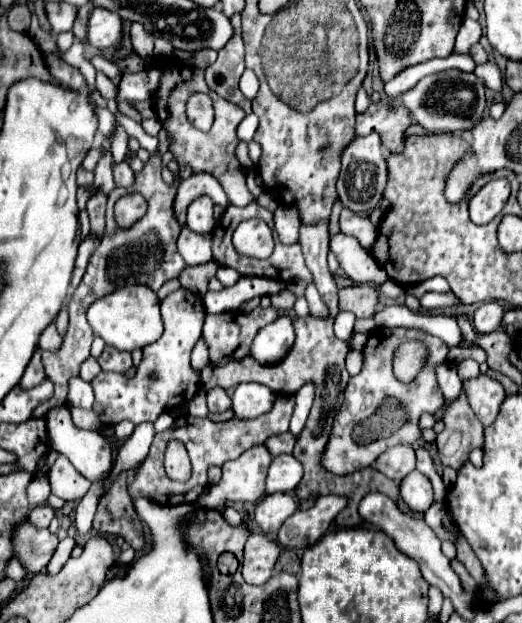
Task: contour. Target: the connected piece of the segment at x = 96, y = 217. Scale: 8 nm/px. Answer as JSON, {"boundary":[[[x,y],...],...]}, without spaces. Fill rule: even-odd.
{"boundary":[[[96,193],[88,205],[88,215],[90,215],[90,225],[92,225],[92,231],[96,235],[102,235],[104,233],[104,227],[106,227],[106,219],[104,219],[104,211],[106,211],[106,195],[104,193]]]}

